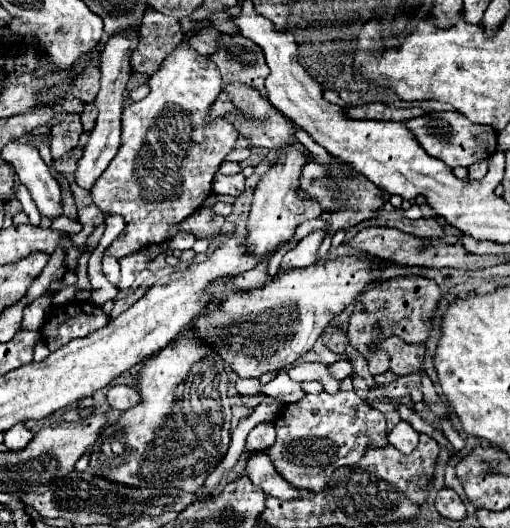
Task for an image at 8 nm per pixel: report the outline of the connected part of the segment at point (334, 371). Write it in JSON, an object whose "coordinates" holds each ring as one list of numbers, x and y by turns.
{"coordinates":[[340,360,340,362,332,362,332,364,328,364,328,372,330,372,330,376,336,378,336,380,342,380,342,378,354,374,350,360]]}

